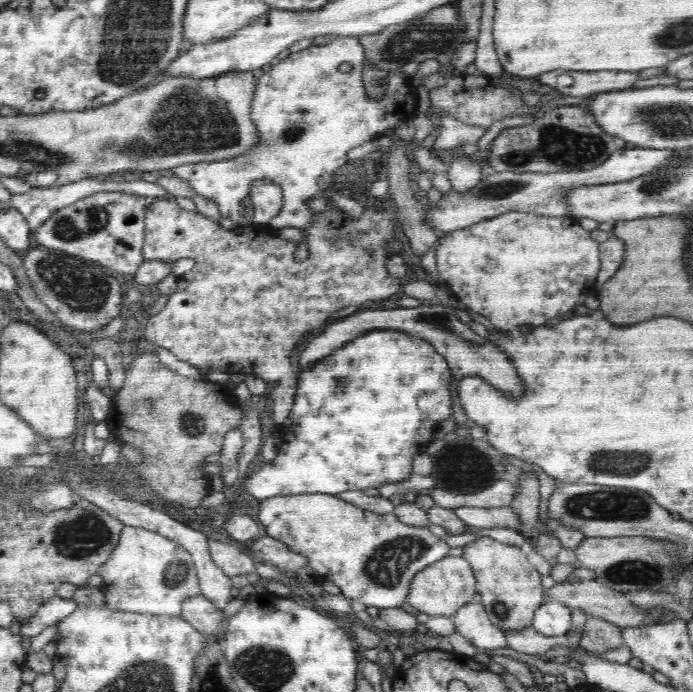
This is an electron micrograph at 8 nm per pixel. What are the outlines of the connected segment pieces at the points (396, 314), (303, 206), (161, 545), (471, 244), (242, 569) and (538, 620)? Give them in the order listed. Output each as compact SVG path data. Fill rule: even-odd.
M446 305L419 306L414 308L395 308L392 310L364 310L354 313L354 316L348 316L344 320L338 319L338 322L330 321L330 326L326 326L324 332L314 338L303 347L304 351L300 354L299 366L301 370L308 370L316 360L332 354L338 346L354 340L356 336L374 330L374 328L390 328L404 330L412 336L418 336L422 340L429 342L438 354L441 354L447 361L456 380L464 376L479 376L483 378L490 386L494 386L502 391L506 396L522 396L524 394L524 381L516 373L516 367L508 359L504 351L500 351L488 337L482 337L472 329L470 325L462 323L456 317L455 308Z
M332 37L334 40L330 42L330 44L324 44L324 46L310 46L310 48L305 48L304 50L290 53L284 60L281 60L278 65L273 66L270 72L266 72L262 77L257 79L257 84L255 85L255 91L253 94L253 99L251 102L251 119L256 127L259 143L249 151L246 151L243 155L224 159L221 161L216 161L214 164L209 162L203 163L194 163L189 165L180 165L174 167L172 172L174 175L180 177L181 179L188 180L188 184L190 188L198 194L198 196L202 196L202 198L208 198L208 200L214 200L218 205L218 209L220 209L220 214L224 218L235 219L238 222L243 222L242 217L238 214L240 212L240 200L244 200L245 196L250 194L250 190L252 190L252 184L256 182L256 180L269 180L274 184L277 184L282 189L284 195L284 204L283 210L272 220L271 226L277 230L279 228L308 228L310 224L312 224L312 220L314 220L314 213L310 210L308 206L308 200L315 196L320 195L320 188L318 187L319 177L322 176L325 172L335 172L339 167L341 167L344 163L346 163L349 159L346 156L348 154L348 150L352 150L355 146L360 146L360 144L364 144L364 142L369 142L374 138L374 136L381 136L386 129L395 129L398 122L406 121L410 118L413 118L415 112L417 111L417 93L416 88L411 85L410 77L398 71L391 71L387 78L387 88L386 94L382 96L382 98L368 98L365 93L365 88L363 85L363 64L365 60L365 52L364 47L360 44L359 37ZM343 62L349 62L352 65L352 70L350 72L340 72L339 66L343 64Z
M128 525L122 528L118 546L98 574L103 578L104 606L110 610L181 616L183 602L201 594L195 564L184 548L169 538Z
M520 211L446 233L440 236L435 249L440 282L464 303L466 310L485 316L498 331L503 332L509 332L520 324L542 326L574 306L584 304L596 286L596 276L601 269L599 243L576 220Z
M209 540L212 561L229 577L256 572L255 560L246 552L217 540Z
M544 601L536 610L532 627L546 636L567 634L572 628L572 609L560 601Z

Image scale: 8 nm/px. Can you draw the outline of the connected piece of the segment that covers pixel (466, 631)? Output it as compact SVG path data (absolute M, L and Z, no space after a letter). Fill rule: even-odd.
M478 592L456 614L455 630L470 641L481 652L496 652L506 649L504 632L490 622Z

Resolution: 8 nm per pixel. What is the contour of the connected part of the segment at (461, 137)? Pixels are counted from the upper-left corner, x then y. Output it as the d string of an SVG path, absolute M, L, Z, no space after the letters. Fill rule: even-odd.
M446 115L441 118L440 133L432 146L432 152L442 152L442 150L450 150L456 146L465 144L474 144L482 136L486 129L484 127L472 126L462 121Z

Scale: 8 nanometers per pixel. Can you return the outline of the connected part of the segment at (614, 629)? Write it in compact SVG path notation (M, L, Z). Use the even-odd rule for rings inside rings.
M590 615L585 622L579 646L597 655L616 650L625 643L621 630L611 622Z

